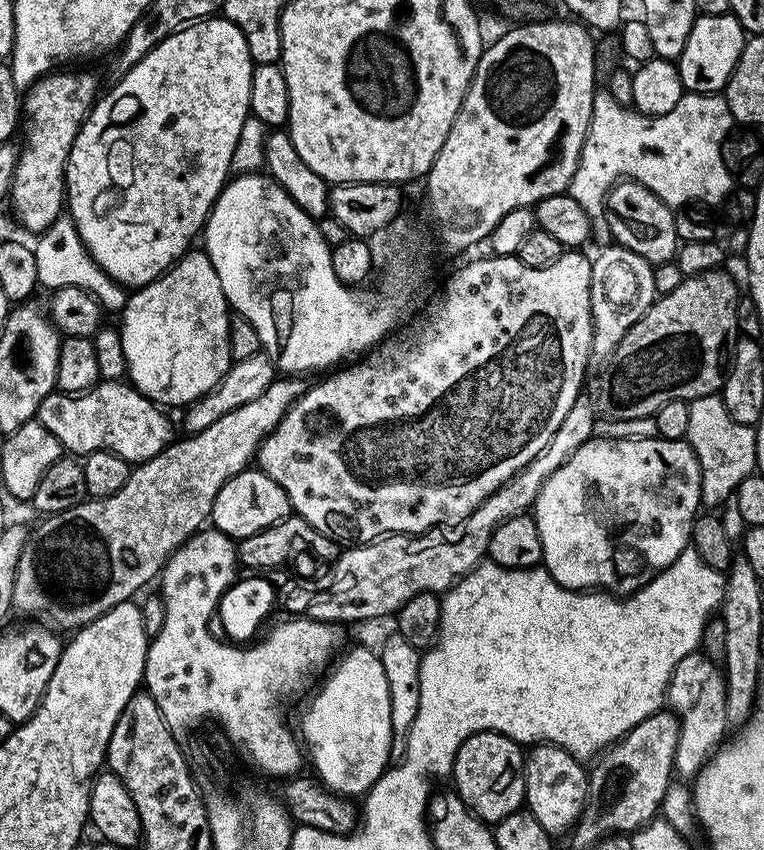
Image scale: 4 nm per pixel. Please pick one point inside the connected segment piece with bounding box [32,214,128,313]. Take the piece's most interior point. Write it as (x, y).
(62, 260)

